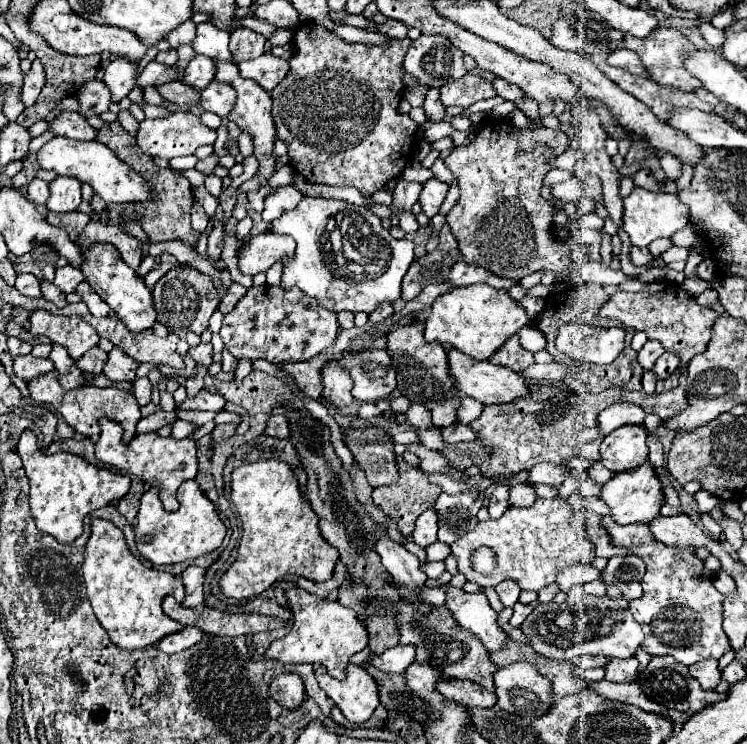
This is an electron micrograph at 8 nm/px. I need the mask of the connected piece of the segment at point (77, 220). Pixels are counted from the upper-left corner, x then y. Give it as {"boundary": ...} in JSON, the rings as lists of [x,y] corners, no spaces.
{"boundary":[[[71,211],[71,213],[47,213],[47,223],[61,227],[67,231],[69,237],[77,239],[79,231],[85,227],[85,223],[89,223],[89,215],[79,213],[79,211]]]}

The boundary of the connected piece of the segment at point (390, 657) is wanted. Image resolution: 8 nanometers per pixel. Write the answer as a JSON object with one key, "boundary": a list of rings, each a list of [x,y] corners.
{"boundary":[[[395,645],[381,655],[373,655],[367,647],[351,657],[350,663],[357,665],[373,665],[385,673],[405,673],[405,669],[413,663],[415,647],[409,645]]]}

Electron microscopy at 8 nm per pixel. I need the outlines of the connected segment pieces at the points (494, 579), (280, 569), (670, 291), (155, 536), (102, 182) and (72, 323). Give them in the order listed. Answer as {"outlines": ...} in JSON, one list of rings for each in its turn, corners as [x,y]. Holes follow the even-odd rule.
{"outlines":[[[[537,499],[531,507],[509,507],[503,517],[477,523],[473,531],[459,537],[451,545],[451,553],[467,581],[495,587],[497,583],[511,579],[521,589],[539,591],[553,583],[557,571],[565,565],[593,563],[595,559],[589,535],[583,535],[583,531],[573,525],[575,515],[577,511],[573,511],[565,499]],[[547,535],[551,535],[551,545],[547,545]]],[[[257,461],[257,463],[247,463],[241,465],[233,471],[233,483],[231,483],[231,501],[237,505],[239,517],[243,521],[243,535],[237,551],[235,563],[227,569],[227,573],[221,577],[221,591],[225,597],[233,599],[251,599],[261,595],[265,589],[271,587],[279,577],[287,573],[295,573],[299,577],[323,583],[331,579],[335,563],[339,559],[339,553],[333,545],[329,545],[321,531],[319,531],[319,519],[315,511],[311,509],[309,501],[301,497],[297,477],[293,469],[287,463],[281,461]]],[[[653,281],[637,293],[619,291],[609,297],[607,303],[599,307],[601,319],[617,319],[625,327],[643,331],[647,339],[659,341],[665,351],[671,351],[681,357],[681,363],[687,365],[695,355],[707,349],[711,339],[711,329],[719,317],[713,309],[697,305],[695,297],[689,295],[679,283],[673,281]]],[[[185,481],[179,487],[179,511],[175,513],[163,509],[163,503],[157,497],[157,487],[151,487],[141,497],[141,507],[135,523],[135,543],[139,553],[153,565],[185,563],[189,559],[203,557],[221,545],[225,533],[227,529],[219,519],[215,505],[205,497],[195,481]]],[[[55,137],[49,143],[43,145],[43,149],[37,155],[37,161],[43,169],[55,171],[57,175],[67,175],[75,177],[81,183],[91,183],[93,191],[103,199],[103,201],[113,201],[113,203],[147,203],[155,199],[153,187],[131,167],[121,163],[117,155],[101,145],[99,141],[73,141],[67,137]]],[[[35,311],[31,313],[29,323],[29,331],[33,335],[47,335],[51,343],[63,345],[73,359],[83,357],[85,351],[93,349],[99,343],[97,331],[93,331],[93,327],[89,327],[83,319],[75,315],[63,317],[47,311]]]]}

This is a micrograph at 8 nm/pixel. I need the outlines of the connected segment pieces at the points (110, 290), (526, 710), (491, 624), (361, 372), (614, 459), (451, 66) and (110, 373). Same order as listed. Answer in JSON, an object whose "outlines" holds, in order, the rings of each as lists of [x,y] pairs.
{"outlines":[[[[95,245],[87,251],[83,251],[85,255],[85,263],[81,267],[85,281],[93,287],[93,291],[111,307],[111,311],[125,323],[125,327],[129,327],[129,331],[133,333],[141,333],[141,331],[149,331],[155,325],[155,307],[153,307],[153,297],[151,291],[145,287],[143,279],[127,267],[127,263],[121,263],[121,257],[117,255],[115,247],[111,245]]],[[[514,663],[495,671],[499,707],[515,715],[539,717],[553,703],[551,683],[533,665]]],[[[445,585],[445,591],[447,609],[451,609],[459,625],[477,635],[489,651],[501,651],[509,635],[497,623],[499,613],[489,605],[485,593],[465,593],[451,585]]],[[[369,349],[359,355],[343,355],[345,365],[353,379],[353,397],[357,401],[373,403],[385,399],[397,387],[395,371],[391,367],[391,355],[385,349]]],[[[625,425],[609,433],[601,443],[601,463],[613,471],[623,473],[637,469],[647,461],[647,431],[641,425]]],[[[421,35],[413,41],[403,67],[419,83],[429,87],[443,87],[449,79],[461,79],[467,73],[463,67],[463,53],[445,37],[437,35]]],[[[113,349],[109,353],[109,359],[105,363],[103,375],[113,381],[113,383],[121,383],[121,381],[133,381],[135,379],[135,371],[137,371],[139,363],[135,359],[129,359],[129,355],[125,355],[121,349]]]]}

